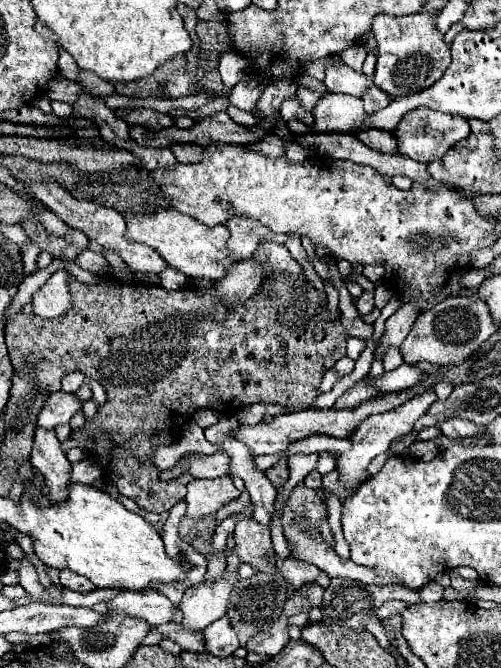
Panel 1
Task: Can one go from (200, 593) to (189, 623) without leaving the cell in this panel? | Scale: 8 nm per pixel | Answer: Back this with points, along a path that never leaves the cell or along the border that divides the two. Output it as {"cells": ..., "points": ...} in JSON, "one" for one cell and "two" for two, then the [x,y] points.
{"cells":"one","points":[[199,608]]}

